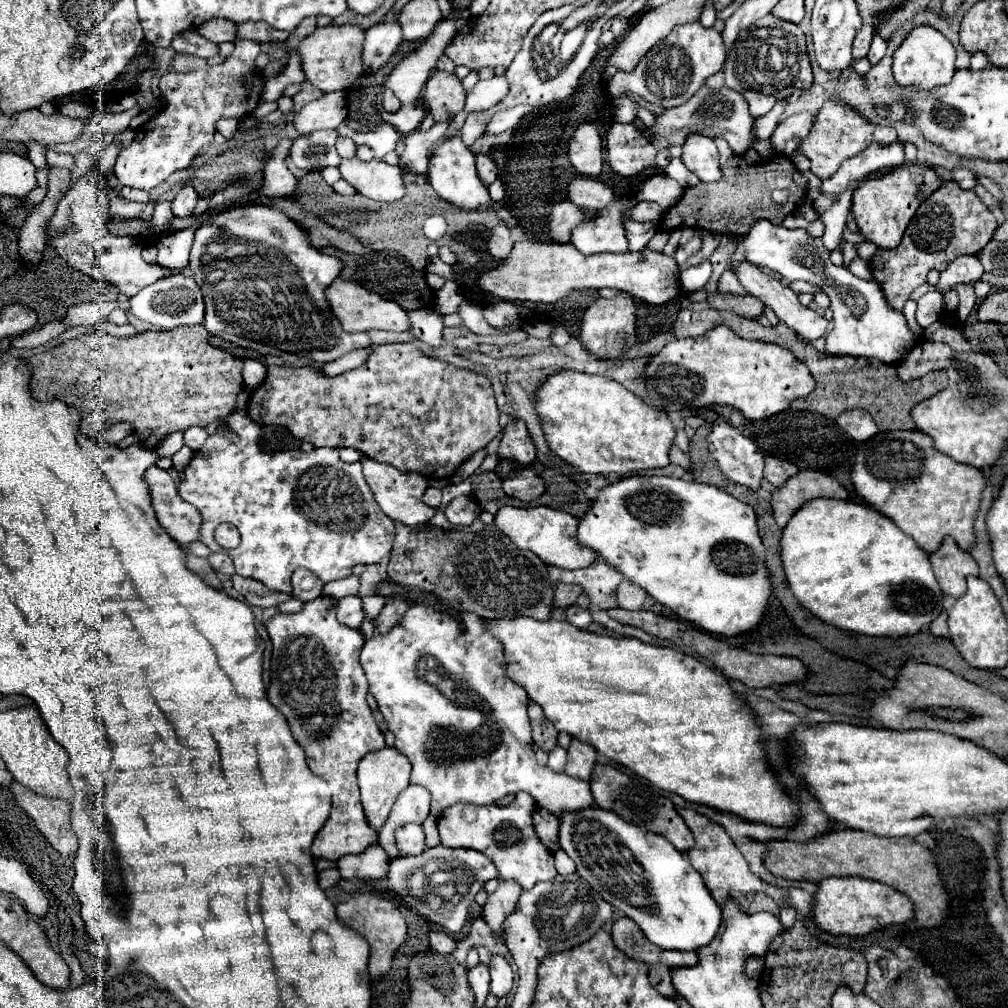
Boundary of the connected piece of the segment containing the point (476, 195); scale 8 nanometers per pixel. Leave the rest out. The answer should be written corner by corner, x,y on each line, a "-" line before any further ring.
458,135
444,139
444,141
432,151
430,167
428,167
428,173
426,173
426,175
428,175
430,185
436,189
436,193
438,193
442,199
446,199
446,201
450,201
450,203
454,203
454,205
458,205
458,207
462,207
462,209
486,207
486,209
494,211
502,221
506,221
508,227
512,227
512,229
518,227
518,221
514,219
514,215
512,215
506,207
498,209
498,203
494,203
494,201
490,199
488,189
482,185
482,181
480,181
480,177
478,177
478,173
476,173
474,153
462,143
462,139
460,139

